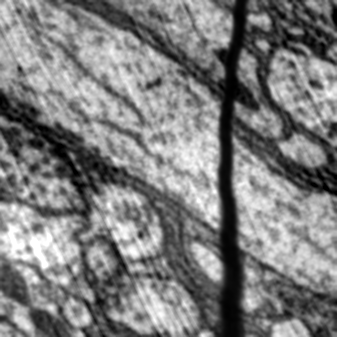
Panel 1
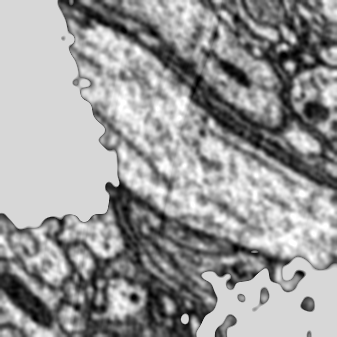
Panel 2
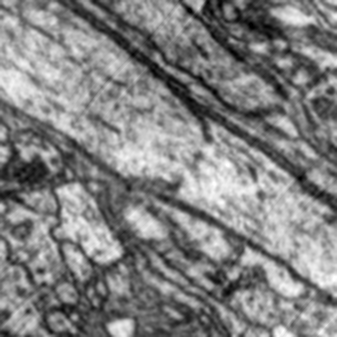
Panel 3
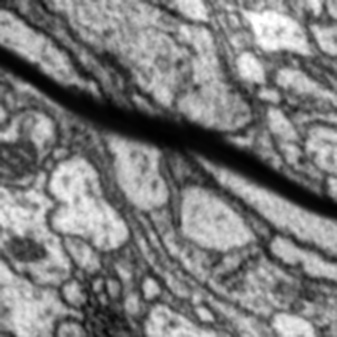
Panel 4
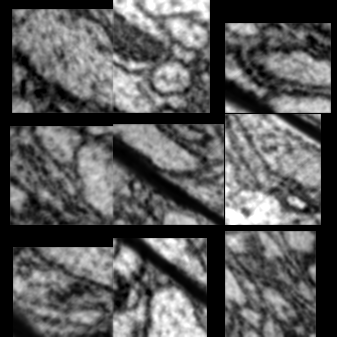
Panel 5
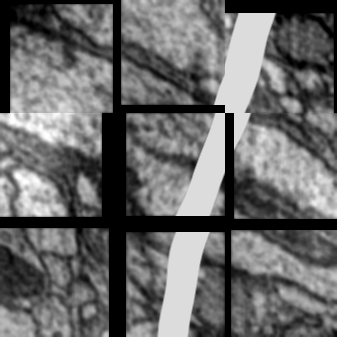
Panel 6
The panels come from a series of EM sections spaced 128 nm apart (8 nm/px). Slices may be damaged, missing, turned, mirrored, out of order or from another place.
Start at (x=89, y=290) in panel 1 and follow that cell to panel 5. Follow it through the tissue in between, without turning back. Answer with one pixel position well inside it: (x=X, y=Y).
(x=170, y=77)

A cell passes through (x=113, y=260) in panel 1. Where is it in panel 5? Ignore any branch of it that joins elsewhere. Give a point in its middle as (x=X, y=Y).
(x=195, y=34)

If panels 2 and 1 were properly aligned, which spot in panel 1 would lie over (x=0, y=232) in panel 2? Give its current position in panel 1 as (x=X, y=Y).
(x=4, y=229)

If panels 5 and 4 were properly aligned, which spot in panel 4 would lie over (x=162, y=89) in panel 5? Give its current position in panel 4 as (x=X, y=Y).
(x=62, y=311)

